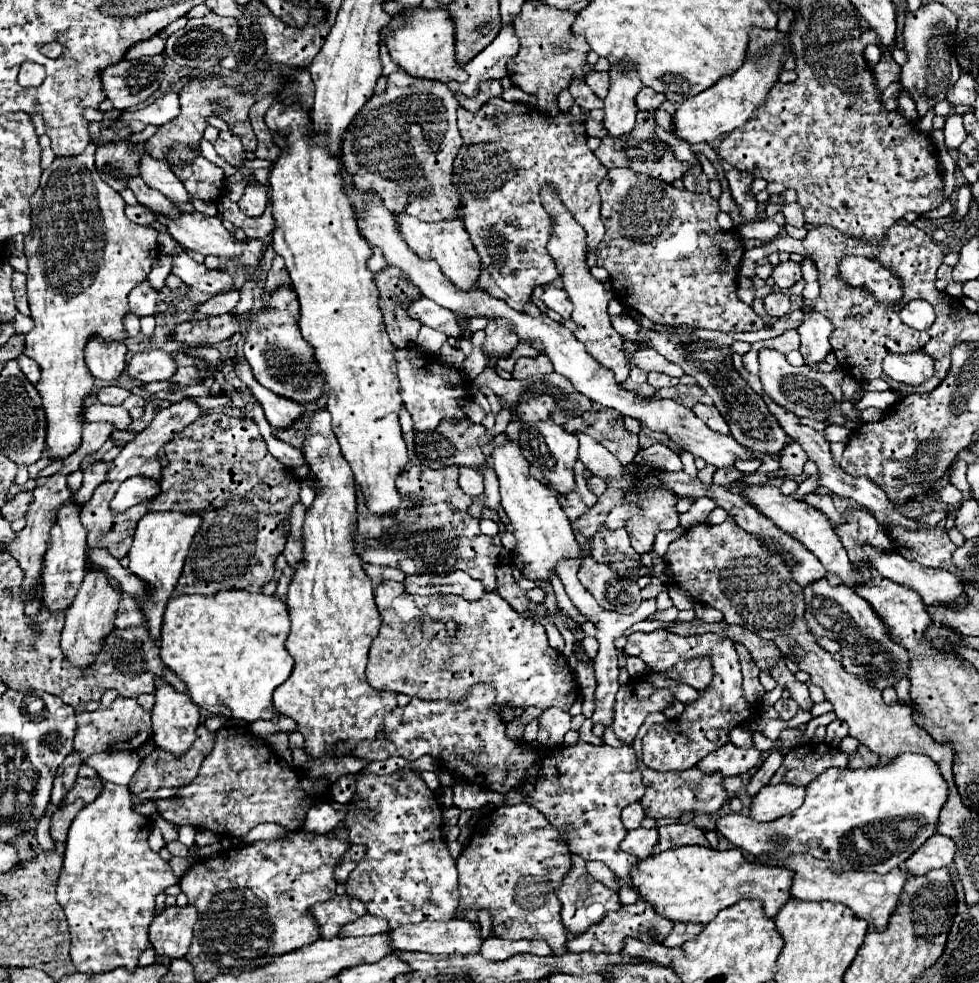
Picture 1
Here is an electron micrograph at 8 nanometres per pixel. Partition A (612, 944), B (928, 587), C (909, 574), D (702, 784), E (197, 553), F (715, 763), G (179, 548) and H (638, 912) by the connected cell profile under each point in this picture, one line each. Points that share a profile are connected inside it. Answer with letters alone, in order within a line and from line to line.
A H
B C
D
E
F
G

